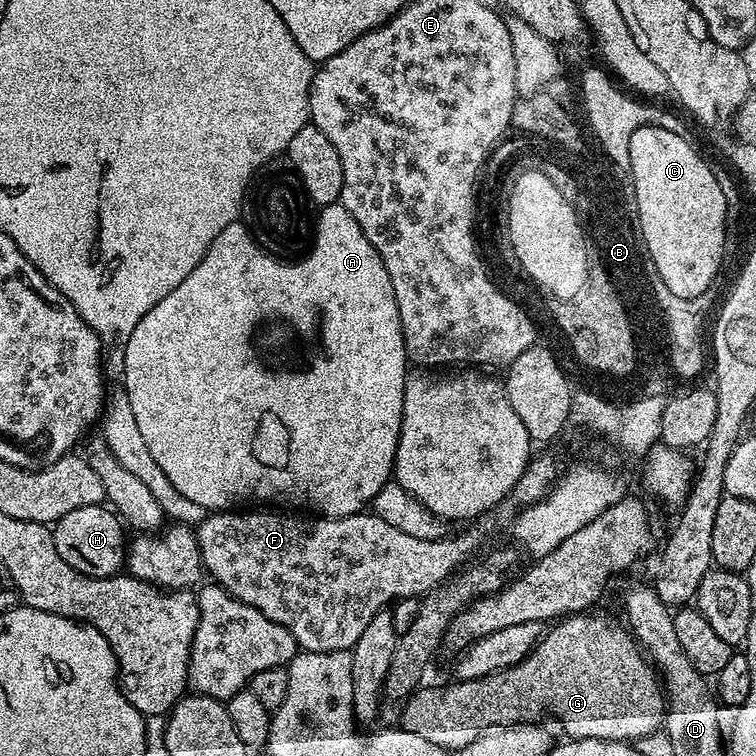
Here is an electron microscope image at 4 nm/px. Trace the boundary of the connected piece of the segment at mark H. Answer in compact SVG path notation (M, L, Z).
M104 504L94 506L78 506L78 510L70 510L62 519L57 520L52 528L54 546L58 546L58 554L87 576L115 576L126 564L125 525L119 515L111 507Z

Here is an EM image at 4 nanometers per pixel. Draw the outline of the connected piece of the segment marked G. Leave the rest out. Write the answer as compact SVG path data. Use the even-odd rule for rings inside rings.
M577 614L557 619L549 627L553 628L543 633L532 653L514 666L482 678L451 682L445 688L417 688L403 701L399 727L448 749L452 754L459 748L470 746L470 742L490 726L540 722L545 719L544 715L553 716L564 727L563 735L573 740L598 738L637 742L644 735L661 731L659 719L650 721L642 729L624 728L627 712L632 720L644 720L652 708L657 714L665 711L664 686L656 682L652 692L648 689L648 680L640 668L649 667L650 661L627 627L621 626L616 632L624 644L608 644L607 634L592 632L592 628L610 627L611 618L592 615ZM623 676L628 676L628 700L604 688L604 684Z

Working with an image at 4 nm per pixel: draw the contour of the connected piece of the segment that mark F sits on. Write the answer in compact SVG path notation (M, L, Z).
M216 510L195 525L204 571L231 596L246 602L246 606L254 606L254 610L266 614L278 626L286 626L306 652L349 651L358 642L362 630L370 626L374 614L407 596L423 597L457 571L488 536L486 529L468 526L457 536L445 534L438 540L414 538L390 526L390 522L382 522L382 518L368 510L331 518L240 511L244 510Z

